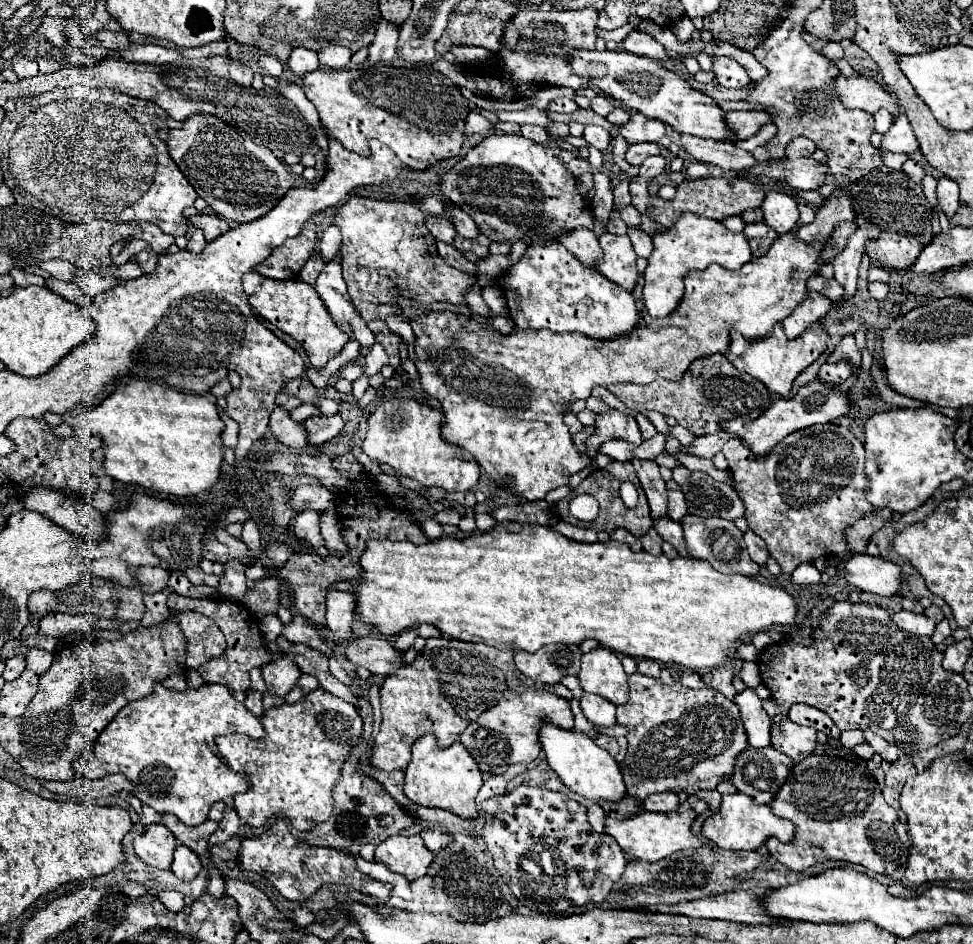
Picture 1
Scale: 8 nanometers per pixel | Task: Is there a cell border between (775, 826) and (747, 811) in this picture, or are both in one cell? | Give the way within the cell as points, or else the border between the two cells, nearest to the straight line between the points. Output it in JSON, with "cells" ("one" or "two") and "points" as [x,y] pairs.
{"cells":"one","points":[[760,818]]}

